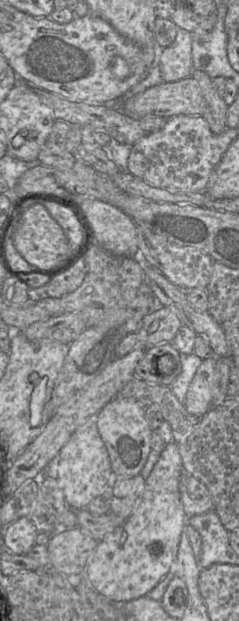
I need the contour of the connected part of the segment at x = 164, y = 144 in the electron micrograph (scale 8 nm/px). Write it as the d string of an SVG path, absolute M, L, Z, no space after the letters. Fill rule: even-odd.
M174 116L163 129L147 133L131 146L127 171L149 185L167 190L204 192L215 168L210 163L213 133L201 116Z

